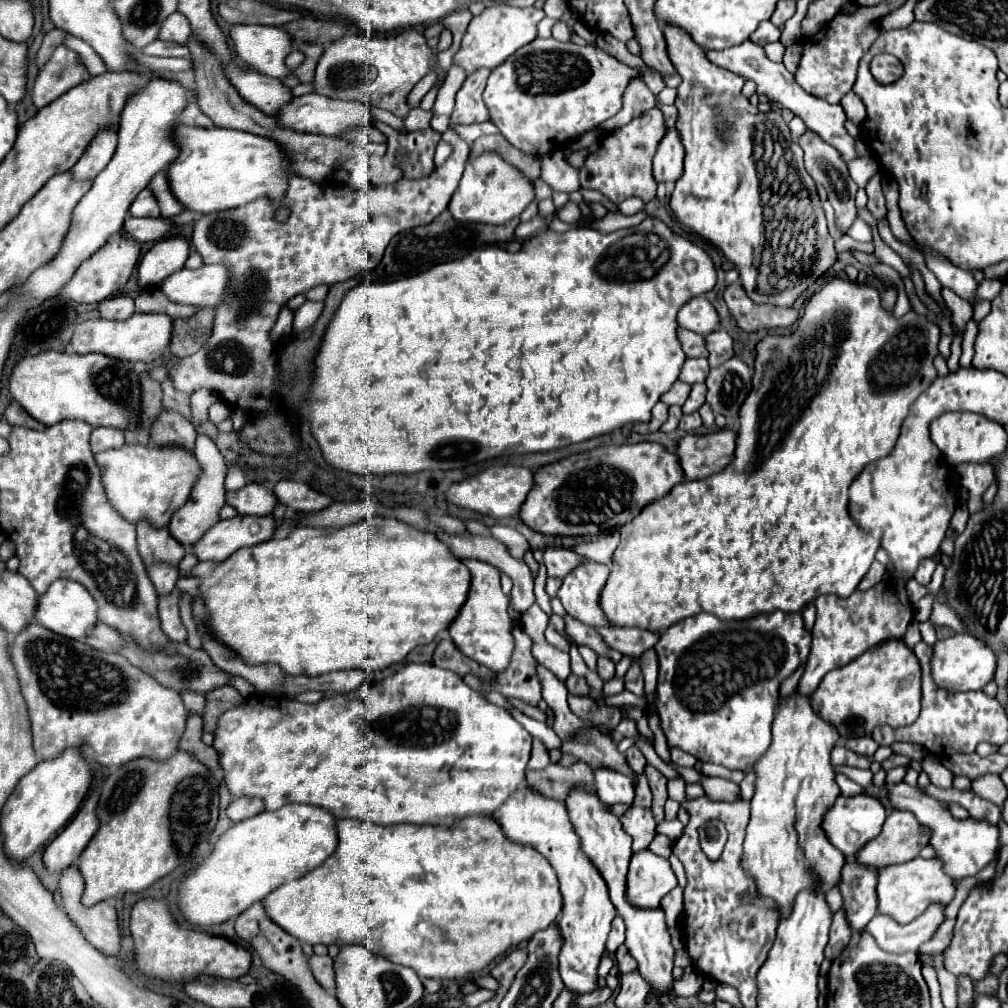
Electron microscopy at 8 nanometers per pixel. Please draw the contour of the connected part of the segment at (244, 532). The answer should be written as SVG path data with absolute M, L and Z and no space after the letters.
M233 516L231 520L219 520L213 524L199 542L191 546L191 552L203 562L223 562L239 548L255 546L269 540L275 532L273 516Z

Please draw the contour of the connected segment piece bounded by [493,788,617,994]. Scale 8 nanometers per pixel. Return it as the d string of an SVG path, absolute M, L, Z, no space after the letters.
M517 788L517 792L513 792L513 796L509 796L509 800L505 802L505 808L501 808L501 812L495 812L493 818L499 820L501 828L505 828L509 840L537 848L557 872L563 894L559 924L565 940L559 954L559 972L565 986L575 994L596 990L599 960L605 954L605 942L617 912L609 900L605 880L591 864L591 860L581 852L579 836L573 832L565 804L545 798L527 788Z

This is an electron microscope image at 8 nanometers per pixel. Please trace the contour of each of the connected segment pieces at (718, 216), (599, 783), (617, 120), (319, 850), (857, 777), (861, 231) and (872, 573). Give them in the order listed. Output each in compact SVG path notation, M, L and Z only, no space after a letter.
M665 28L665 40L669 58L681 76L679 84L679 96L675 100L675 106L679 110L677 130L681 132L681 142L685 144L685 172L675 182L675 190L671 194L671 210L675 218L691 232L711 240L717 244L725 258L735 264L735 268L741 272L741 284L745 292L755 302L773 302L779 306L789 306L795 296L775 296L765 294L759 288L759 258L765 244L765 228L763 228L763 202L761 202L761 182L758 177L755 162L753 162L753 132L757 122L757 106L753 106L745 96L741 94L743 82L741 76L733 76L731 72L725 72L723 68L715 68L715 64L709 64L705 60L705 50L697 48L685 32L677 32L677 28Z
M593 768L593 776L595 776L595 790L597 796L605 802L605 804L631 804L633 802L633 784L631 778L609 770L609 768Z
M635 78L629 82L625 94L623 94L623 106L621 110L609 118L607 122L603 122L601 126L603 128L619 128L619 126L625 126L629 120L633 120L637 114L643 114L645 110L653 108L655 106L655 96L653 92L645 86L643 80Z
M285 804L275 812L261 812L253 818L233 824L215 844L213 852L195 868L183 882L179 892L179 908L191 924L211 926L229 918L237 918L253 902L263 900L277 886L301 878L303 874L321 866L337 848L337 818L321 806L313 804Z
M837 768L837 772L849 776L853 782L857 782L859 786L867 788L867 786L873 786L873 772L871 770L855 770L855 768Z
M859 218L851 224L851 228L847 230L847 234L849 234L851 238L859 240L859 242L871 242L871 240L873 240L873 238L871 238L871 228L869 228L863 220L859 220Z
M875 560L869 569L869 572L865 575L863 580L858 585L858 590L864 592L869 588L875 586L882 580L885 573L885 566Z

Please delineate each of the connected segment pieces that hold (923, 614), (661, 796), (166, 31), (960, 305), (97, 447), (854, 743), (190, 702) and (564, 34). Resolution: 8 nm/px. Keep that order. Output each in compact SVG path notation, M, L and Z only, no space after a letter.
M931 596L921 598L917 604L913 604L913 608L915 608L915 620L917 620L917 622L925 622L925 620L929 620L931 604L933 604L933 598L931 598Z
M647 766L645 768L645 776L649 778L649 788L653 792L653 816L655 816L655 822L663 822L663 806L665 806L665 800L667 800L667 778L653 766Z
M173 12L169 14L163 24L161 24L161 30L159 30L159 38L161 40L171 40L171 42L187 42L191 34L191 24L189 20L181 14L181 12Z
M943 288L943 290L941 290L941 296L945 298L947 306L951 308L953 324L955 324L959 330L965 330L965 324L967 324L969 318L973 316L973 308L971 308L971 304L967 304L967 302L961 300L959 296L955 296L949 288Z
M95 428L91 432L91 450L93 452L121 448L123 444L125 444L123 430L117 430L117 428Z
M865 736L865 738L855 738L855 740L847 740L845 746L847 746L849 750L861 754L861 756L867 756L867 758L873 758L875 750L879 748L877 742L875 742L873 738L869 738L869 736Z
M181 692L181 698L185 702L185 708L197 716L203 716L205 712L205 694L201 692Z
M557 22L553 26L553 38L561 40L561 42L571 42L571 28L567 22Z

